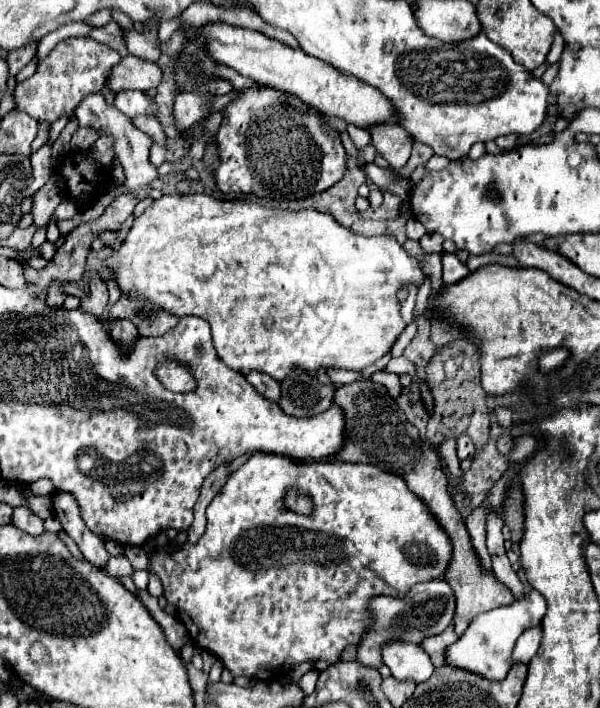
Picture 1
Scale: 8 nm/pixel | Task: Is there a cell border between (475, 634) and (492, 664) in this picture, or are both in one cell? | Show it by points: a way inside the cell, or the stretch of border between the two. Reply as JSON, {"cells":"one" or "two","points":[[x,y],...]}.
{"cells":"one","points":[[481,654]]}

